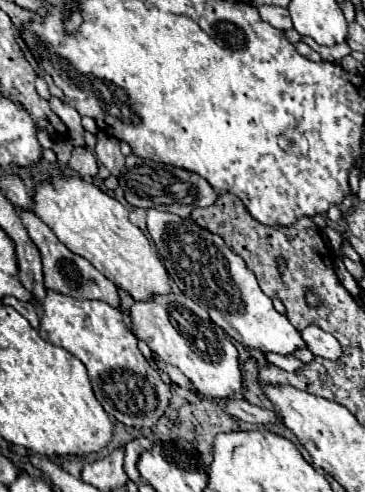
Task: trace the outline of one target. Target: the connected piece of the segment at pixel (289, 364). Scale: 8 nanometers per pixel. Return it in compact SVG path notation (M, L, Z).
M267 352L263 356L267 358L267 362L275 364L275 366L287 370L287 372L297 372L303 366L303 362L297 360L297 358L293 358L293 356L281 356L281 354L273 354L273 352Z

